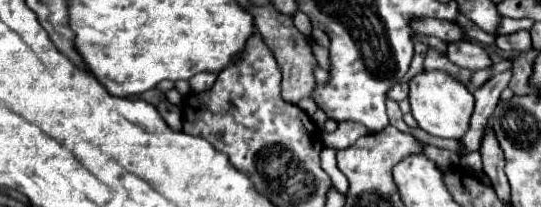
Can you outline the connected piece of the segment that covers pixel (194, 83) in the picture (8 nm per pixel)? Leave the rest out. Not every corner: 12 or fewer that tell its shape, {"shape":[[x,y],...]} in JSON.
{"shape":[[195,74],[189,78],[191,92],[209,90],[217,74]]}

